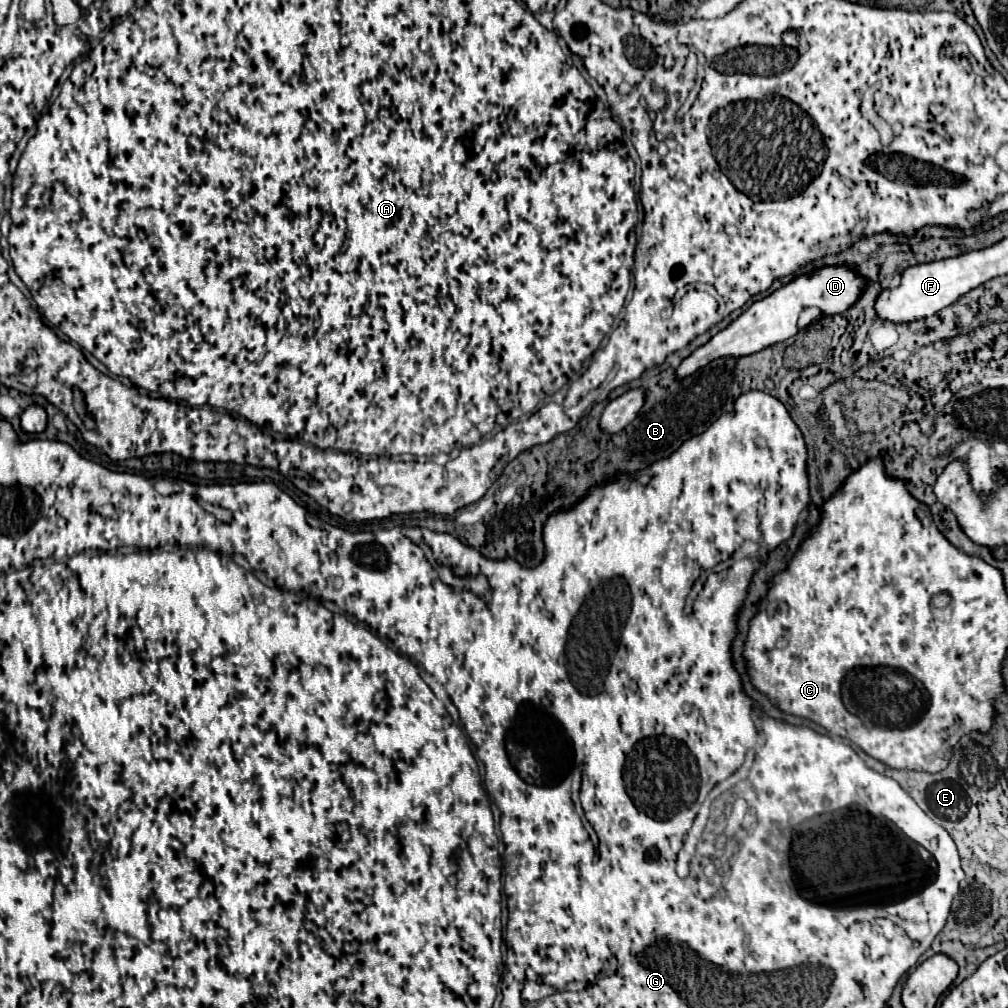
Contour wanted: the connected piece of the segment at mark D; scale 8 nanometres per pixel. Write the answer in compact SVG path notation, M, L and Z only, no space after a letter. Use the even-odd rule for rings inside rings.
M837 264L837 266L823 266L813 270L811 274L801 274L793 278L789 284L781 286L779 290L771 292L769 296L753 302L737 320L733 320L725 330L715 334L705 346L697 348L689 358L681 362L677 368L677 376L685 378L695 374L699 368L707 366L715 358L723 356L747 356L759 350L765 350L767 346L773 346L777 342L789 340L799 332L797 318L803 306L817 306L825 314L843 314L847 312L863 294L867 288L865 276L859 272L853 264Z

